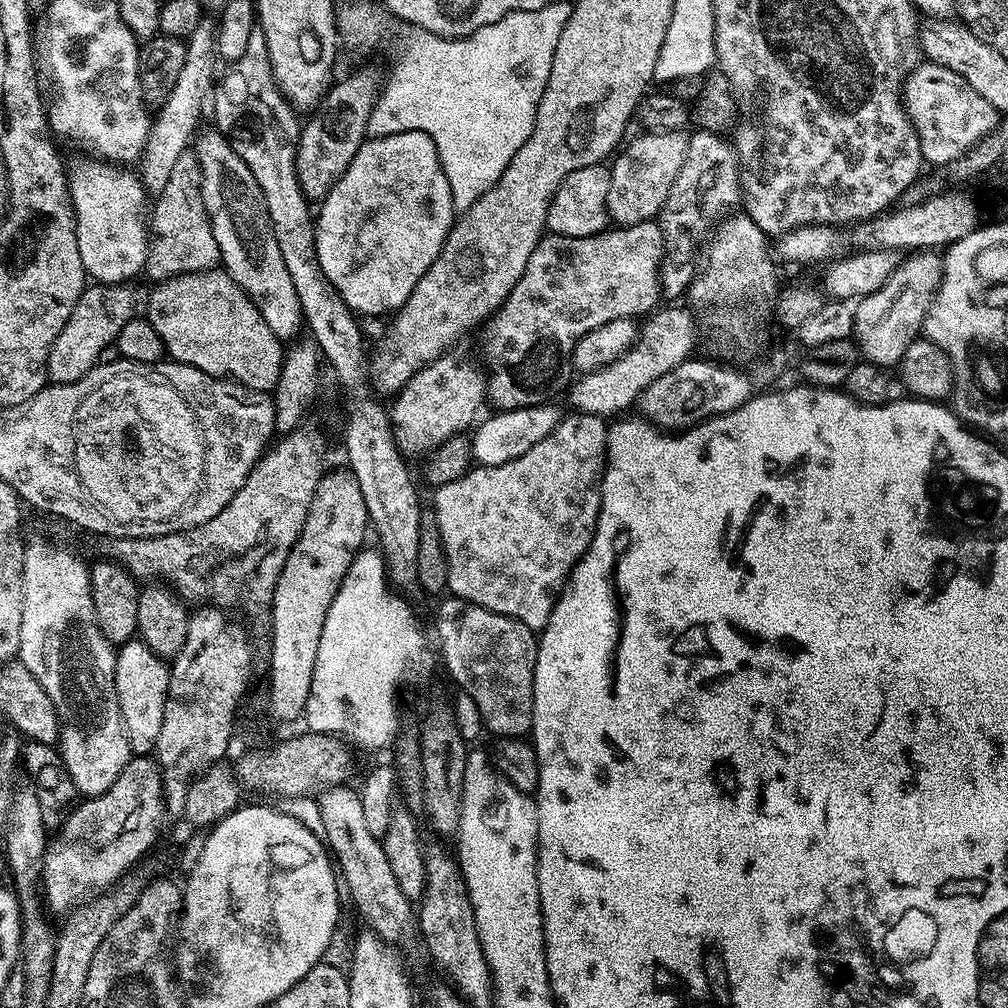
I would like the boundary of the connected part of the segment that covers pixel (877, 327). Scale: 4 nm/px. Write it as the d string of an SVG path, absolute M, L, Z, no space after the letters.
M920 250L917 251L910 260L908 258L903 259L897 266L895 272L892 274L892 277L889 278L887 282L882 286L880 290L876 290L870 295L866 295L864 297L861 297L856 303L855 303L855 320L854 320L854 326L852 327L852 333L853 333L853 339L855 342L855 345L857 347L857 350L859 352L859 355L869 364L878 365L883 368L891 368L895 367L896 365L899 365L900 360L902 358L902 354L906 352L906 350L909 348L910 345L912 345L913 341L915 341L919 334L921 333L921 330L923 329L925 316L928 313L929 307L933 302L933 299L936 297L936 291L940 289L940 279L942 278L942 274L944 273L944 262L943 259L935 251L932 250Z

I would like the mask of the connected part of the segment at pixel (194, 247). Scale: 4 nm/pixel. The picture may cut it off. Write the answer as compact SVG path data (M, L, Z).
M186 154L178 158L174 171L170 174L170 182L155 197L156 209L152 212L150 220L150 247L148 250L147 275L153 276L153 281L168 280L172 276L181 276L191 272L207 272L220 264L220 251L218 242L214 242L212 223L208 221L208 211L202 200L200 189L200 162L195 155Z

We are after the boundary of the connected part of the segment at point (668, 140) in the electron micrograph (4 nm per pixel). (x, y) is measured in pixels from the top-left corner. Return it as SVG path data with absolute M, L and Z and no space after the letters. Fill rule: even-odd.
M648 130L643 134L645 136L636 136L632 141L629 139L610 164L608 214L620 226L656 220L661 206L670 194L670 186L674 186L674 178L678 178L678 170L682 170L682 162L686 162L689 138L687 131Z

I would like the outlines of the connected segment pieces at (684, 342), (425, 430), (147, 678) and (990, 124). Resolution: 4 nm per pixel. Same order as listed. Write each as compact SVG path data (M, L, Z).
M680 306L668 307L672 308L661 307L653 311L644 322L648 324L639 325L638 337L631 351L602 370L583 373L571 385L570 397L572 396L573 409L576 412L605 418L619 417L627 413L624 411L631 404L633 407L639 401L646 386L650 386L650 382L658 382L662 374L670 374L674 366L678 366L693 355L692 347L696 344L696 328L698 329L696 318L687 307L684 307L685 309L676 308Z
M445 354L430 362L418 374L414 374L404 383L403 388L395 393L396 400L390 404L390 419L392 422L392 436L396 446L405 457L424 456L436 452L450 438L467 433L475 429L476 425L486 422L490 415L490 401L486 391L486 380L468 364L459 364L452 354Z
M133 638L123 645L116 653L114 666L114 686L118 694L118 706L124 723L124 733L133 753L148 754L153 751L158 742L158 730L162 730L162 714L168 697L168 683L170 682L170 668L159 656L153 656L152 651L144 645L144 641Z
M921 62L904 81L904 110L920 139L920 149L930 165L943 166L954 162L973 148L983 136L996 129L998 113L966 78L954 74L941 64Z

